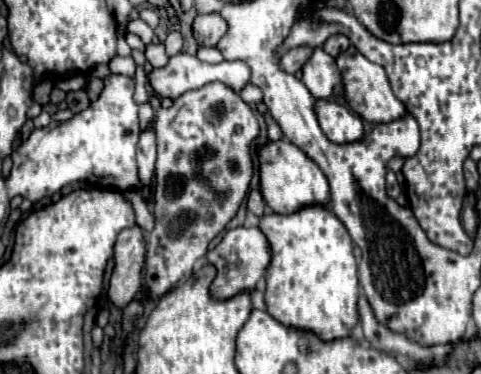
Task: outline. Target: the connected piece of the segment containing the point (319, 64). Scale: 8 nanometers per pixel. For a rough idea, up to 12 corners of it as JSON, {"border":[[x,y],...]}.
{"border":[[315,48],[301,80],[315,98],[341,84],[335,58]]}

